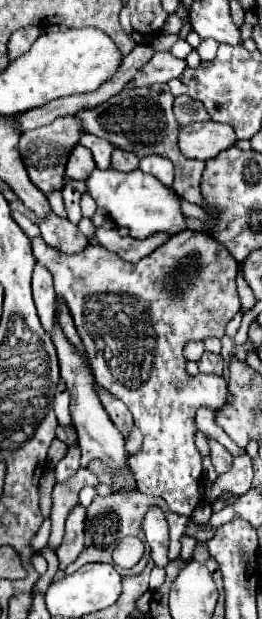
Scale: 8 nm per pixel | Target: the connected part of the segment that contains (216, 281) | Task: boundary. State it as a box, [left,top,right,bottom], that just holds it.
[33,231,241,517]

